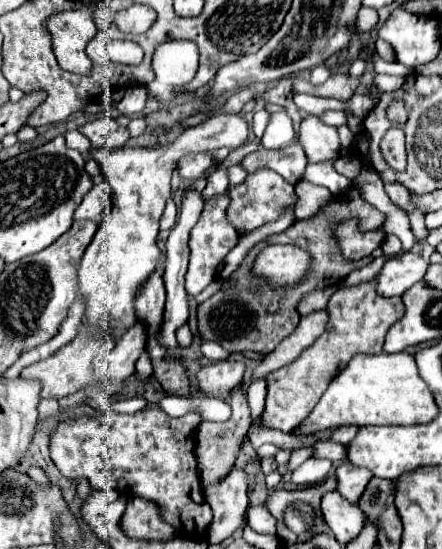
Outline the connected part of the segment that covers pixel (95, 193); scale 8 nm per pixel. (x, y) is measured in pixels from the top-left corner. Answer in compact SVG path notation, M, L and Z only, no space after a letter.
M102 181L102 183L94 185L90 189L90 193L82 199L74 217L76 219L98 219L104 213L104 209L108 205L112 205L112 201L114 201L114 191L106 181Z

